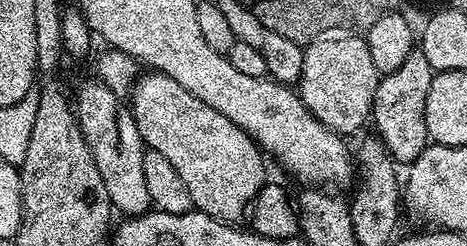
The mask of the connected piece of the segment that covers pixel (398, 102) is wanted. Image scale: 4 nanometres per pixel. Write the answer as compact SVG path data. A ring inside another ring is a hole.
M416 49L409 53L409 57L405 57L405 62L399 68L379 80L377 93L373 97L370 122L373 127L375 123L374 134L396 164L409 165L421 157L421 153L429 146L425 125L425 97L429 93L429 85L433 85L435 74L429 61L425 61L425 53Z

